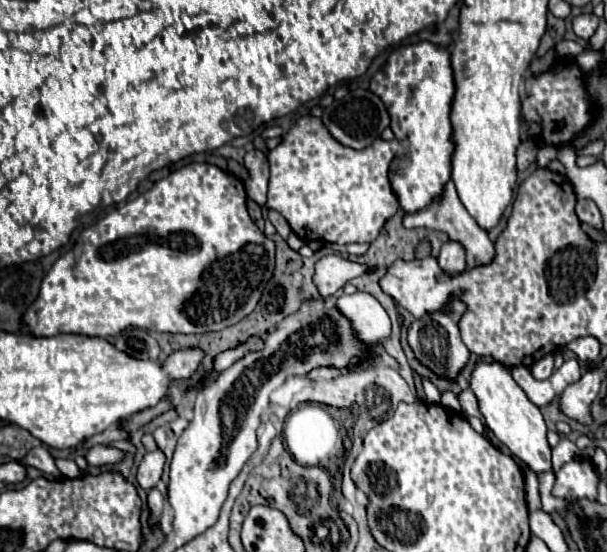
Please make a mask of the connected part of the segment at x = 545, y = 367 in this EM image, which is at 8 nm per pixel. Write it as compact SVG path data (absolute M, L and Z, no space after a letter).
M544 356L544 358L538 360L530 370L532 370L532 376L534 376L536 380L548 378L548 376L552 374L552 358L550 358L550 356Z

